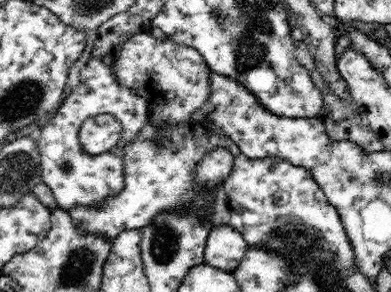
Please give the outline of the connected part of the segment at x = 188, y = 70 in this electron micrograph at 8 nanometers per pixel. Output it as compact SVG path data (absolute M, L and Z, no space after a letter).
M150 32L132 35L122 45L115 58L113 71L116 81L119 85L128 87L135 95L146 99L148 119L156 127L171 129L175 125L189 124L193 121L191 115L197 109L202 109L211 95L210 67L205 62L205 58L195 48L175 42L171 36L159 40Z

